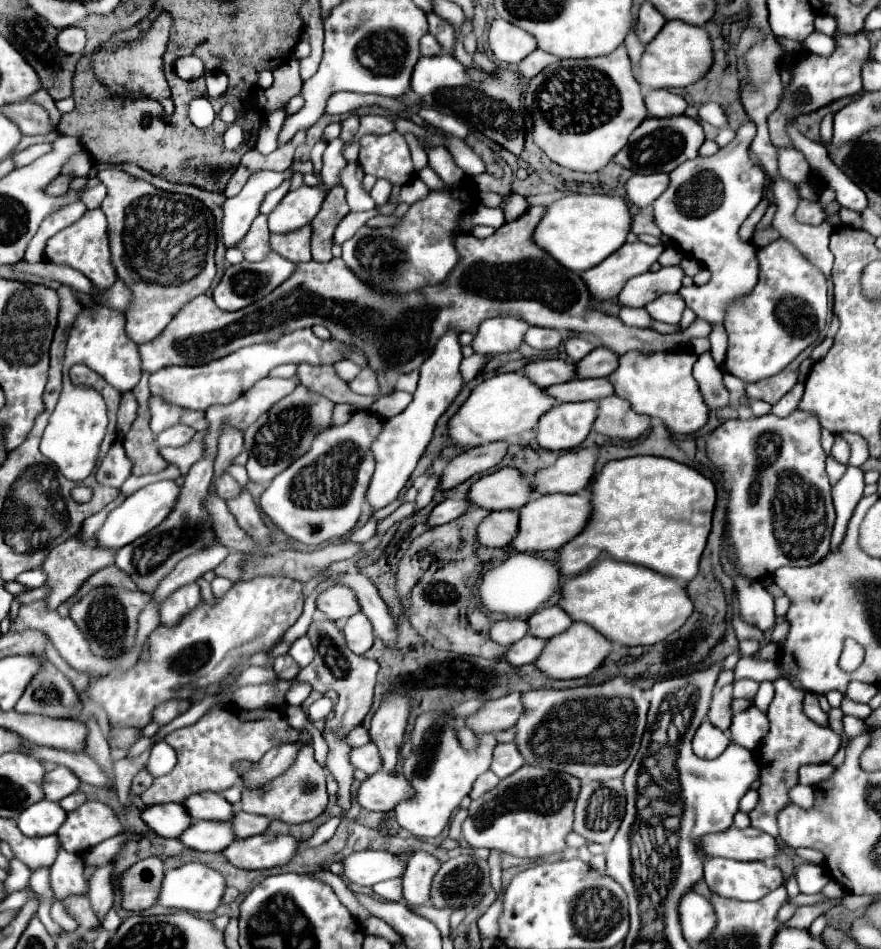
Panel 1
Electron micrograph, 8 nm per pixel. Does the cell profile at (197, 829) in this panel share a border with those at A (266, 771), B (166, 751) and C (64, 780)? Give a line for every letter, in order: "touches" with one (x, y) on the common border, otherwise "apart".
A: apart
B: apart
C: apart

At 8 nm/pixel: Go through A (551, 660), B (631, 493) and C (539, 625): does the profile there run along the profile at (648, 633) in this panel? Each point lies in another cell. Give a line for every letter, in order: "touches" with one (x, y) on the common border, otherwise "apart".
A: touches (597, 630)
B: touches (645, 567)
C: touches (566, 612)

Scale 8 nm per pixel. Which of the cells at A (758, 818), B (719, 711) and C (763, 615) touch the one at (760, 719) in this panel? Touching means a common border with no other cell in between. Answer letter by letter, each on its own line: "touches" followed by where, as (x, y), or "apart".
A: touches (767, 733)
B: touches (731, 723)
C: apart

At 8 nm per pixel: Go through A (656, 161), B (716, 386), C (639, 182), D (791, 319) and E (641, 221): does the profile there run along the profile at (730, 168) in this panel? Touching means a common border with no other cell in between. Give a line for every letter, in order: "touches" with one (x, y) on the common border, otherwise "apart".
A: touches (682, 162)
B: touches (714, 358)
C: touches (661, 193)
D: touches (737, 297)
E: touches (655, 223)

